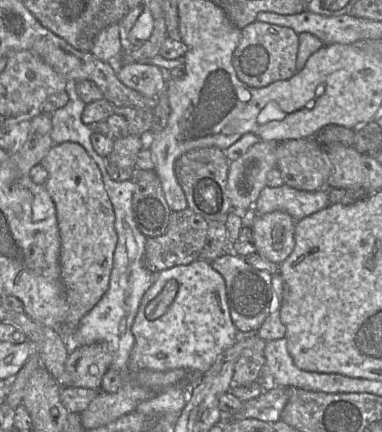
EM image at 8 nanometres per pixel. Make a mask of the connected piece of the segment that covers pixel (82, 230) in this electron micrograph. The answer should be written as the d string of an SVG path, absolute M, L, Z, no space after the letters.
M77 142L53 144L40 164L48 172L45 188L56 206L56 215L61 240L60 269L68 312L61 329L64 335L74 331L82 318L95 307L109 288L114 264L114 252L118 236L115 229L115 213L106 192L102 174L96 162Z

